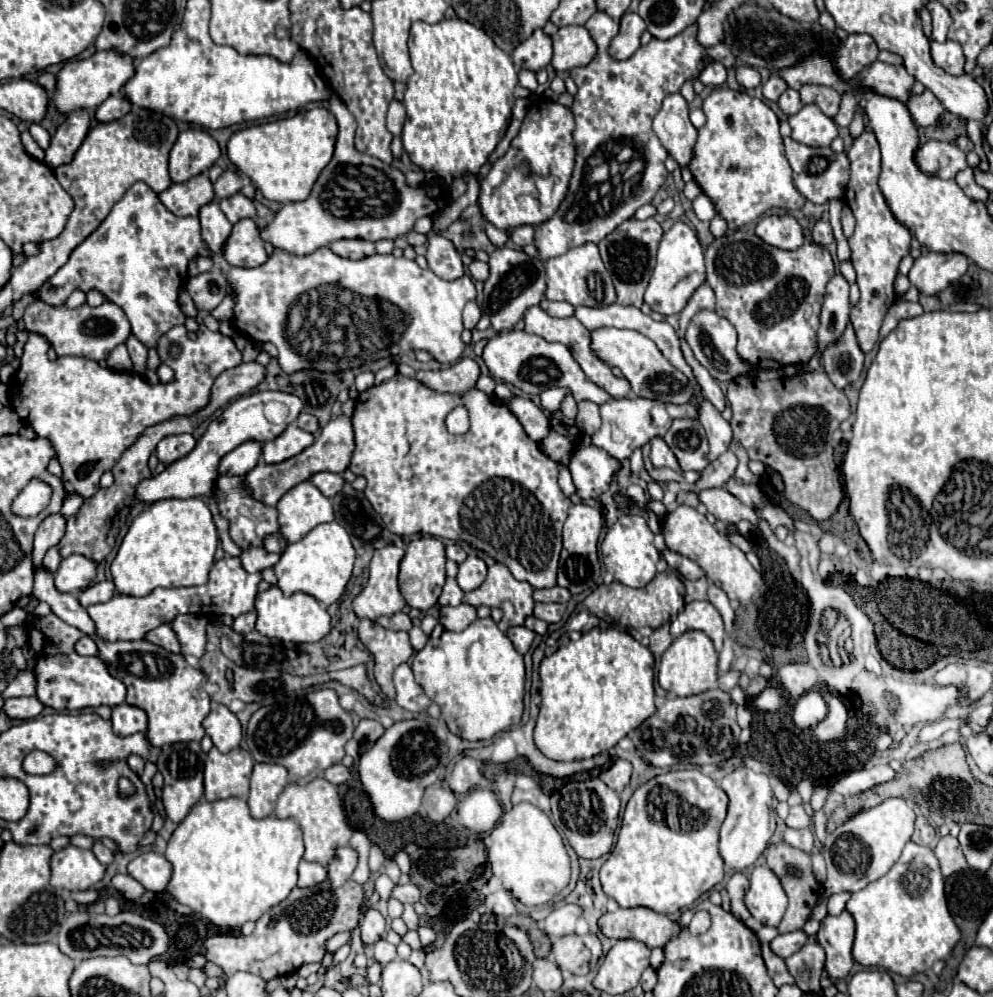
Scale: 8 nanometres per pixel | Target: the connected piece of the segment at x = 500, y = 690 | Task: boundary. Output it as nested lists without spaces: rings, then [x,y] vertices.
[[[475,619],[465,631],[453,633],[443,631],[439,639],[429,639],[425,649],[419,651],[413,659],[413,673],[417,683],[423,687],[427,697],[441,707],[441,717],[451,729],[465,741],[483,741],[491,739],[495,733],[509,729],[511,725],[521,723],[523,715],[523,695],[525,695],[525,663],[523,655],[513,647],[509,637],[499,631],[497,623],[487,619]]]

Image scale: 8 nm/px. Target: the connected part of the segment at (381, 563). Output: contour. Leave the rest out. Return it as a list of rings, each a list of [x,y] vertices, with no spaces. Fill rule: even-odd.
[[[395,545],[375,551],[369,567],[371,573],[367,587],[353,599],[353,609],[359,619],[367,617],[375,621],[381,615],[393,615],[405,607],[405,599],[397,583],[399,563],[403,557],[405,549]]]

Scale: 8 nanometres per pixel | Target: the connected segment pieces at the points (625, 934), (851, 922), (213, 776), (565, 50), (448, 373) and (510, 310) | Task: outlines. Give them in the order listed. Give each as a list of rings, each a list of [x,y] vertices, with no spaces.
[[[647,907],[605,913],[599,919],[599,929],[609,939],[637,939],[647,947],[665,947],[669,939],[675,939],[681,933],[679,921],[673,921],[667,915]]]
[[[849,911],[841,915],[827,915],[817,933],[819,945],[827,953],[825,969],[831,979],[843,979],[853,967],[853,937],[855,937],[855,919]]]
[[[217,747],[209,751],[205,761],[205,799],[219,801],[227,797],[249,797],[249,777],[253,771],[253,757],[249,751],[237,747],[221,753]]]
[[[583,25],[561,27],[553,35],[553,61],[555,71],[567,71],[589,65],[597,55],[597,45]]]
[[[463,357],[459,363],[439,369],[439,371],[417,371],[417,381],[425,383],[429,389],[439,393],[453,393],[465,395],[475,389],[481,371],[473,359]]]
[[[495,249],[489,255],[489,277],[485,281],[483,313],[489,315],[493,329],[505,331],[513,329],[525,315],[525,311],[545,295],[545,263],[539,257],[527,257],[523,251],[515,249]]]

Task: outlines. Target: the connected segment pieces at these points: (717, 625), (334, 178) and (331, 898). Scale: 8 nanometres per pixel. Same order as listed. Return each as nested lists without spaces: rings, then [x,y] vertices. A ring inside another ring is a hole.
[[[693,601],[693,603],[685,605],[685,609],[679,613],[679,621],[677,616],[671,625],[670,633],[673,638],[685,633],[681,625],[685,629],[699,629],[699,631],[707,633],[711,637],[711,641],[715,643],[715,649],[717,651],[723,649],[723,637],[725,637],[723,619],[709,601]]]
[[[331,95],[329,103],[331,113],[339,123],[335,155],[321,171],[311,195],[305,201],[283,205],[277,211],[273,223],[259,229],[263,241],[269,241],[273,247],[285,249],[293,255],[309,255],[315,249],[331,245],[339,239],[397,239],[413,231],[419,217],[431,217],[447,207],[449,195],[443,183],[411,187],[397,167],[357,151],[353,143],[353,115],[347,111],[341,99],[337,99],[337,95]]]
[[[329,881],[307,889],[295,887],[285,901],[261,915],[255,931],[249,937],[213,935],[203,943],[201,953],[207,957],[207,961],[219,965],[229,977],[237,971],[255,973],[265,981],[285,977],[307,963],[319,963],[325,953],[325,943],[333,935],[357,929],[361,905],[363,889],[355,881],[347,881],[341,887],[333,887]]]

